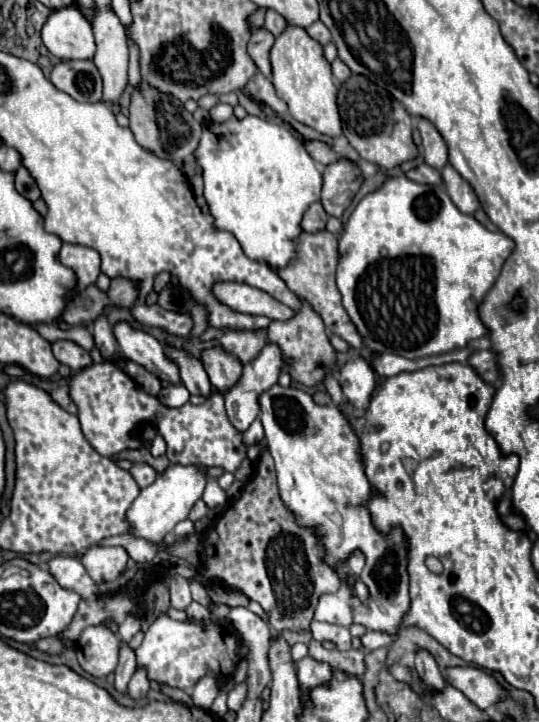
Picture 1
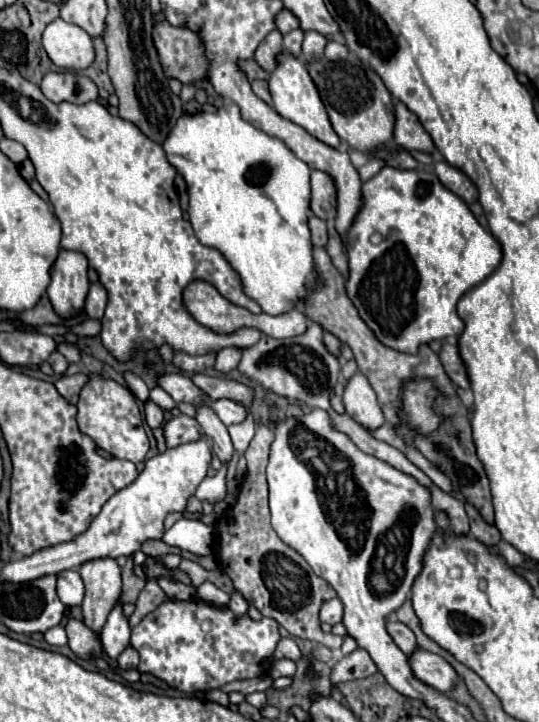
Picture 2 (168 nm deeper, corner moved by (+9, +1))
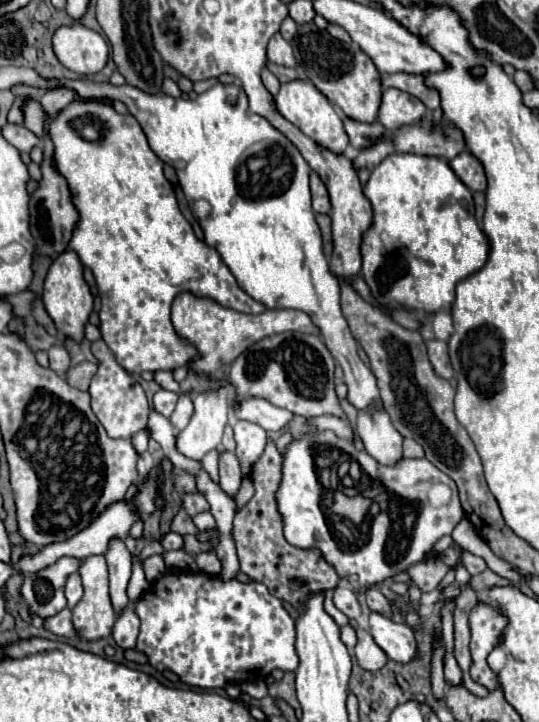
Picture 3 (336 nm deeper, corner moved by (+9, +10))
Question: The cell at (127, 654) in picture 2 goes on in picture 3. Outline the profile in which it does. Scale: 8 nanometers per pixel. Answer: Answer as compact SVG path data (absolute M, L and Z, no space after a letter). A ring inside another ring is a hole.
M127 604L117 614L117 620L113 626L113 638L123 650L127 650L127 648L135 648L137 636L139 636L139 618L137 618L133 606Z

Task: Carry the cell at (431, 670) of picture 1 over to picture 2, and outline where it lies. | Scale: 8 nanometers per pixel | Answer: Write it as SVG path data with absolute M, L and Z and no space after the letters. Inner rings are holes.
M389 619L389 621L387 621L387 631L389 631L389 635L393 637L393 641L397 643L397 647L399 647L407 657L411 657L411 653L415 653L415 649L419 647L419 645L417 645L417 639L415 639L415 635L413 635L413 631L411 631L407 625L403 625L401 621Z

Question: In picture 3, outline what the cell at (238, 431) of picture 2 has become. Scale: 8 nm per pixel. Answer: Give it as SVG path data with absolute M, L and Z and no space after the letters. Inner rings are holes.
M239 420L233 426L233 430L235 430L235 442L237 442L235 456L239 458L243 474L251 476L255 460L263 456L263 448L267 446L267 432L257 424L251 424L245 420Z

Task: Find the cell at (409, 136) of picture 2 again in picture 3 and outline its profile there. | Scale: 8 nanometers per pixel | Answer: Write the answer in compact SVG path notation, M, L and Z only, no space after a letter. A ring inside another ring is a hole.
M387 88L381 94L381 106L379 106L379 122L387 130L397 130L403 124L413 124L419 122L425 116L425 106L421 100L415 96L397 90L397 88Z

